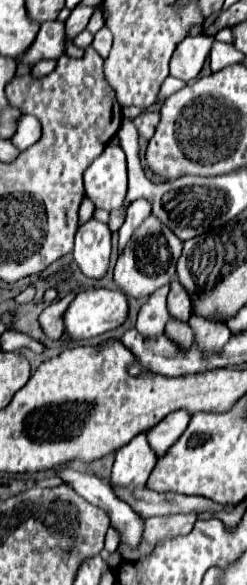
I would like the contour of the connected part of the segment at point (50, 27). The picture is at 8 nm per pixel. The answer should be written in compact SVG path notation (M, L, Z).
M44 22L40 26L40 32L34 44L26 50L20 62L36 64L46 58L60 58L62 54L66 54L66 46L68 46L68 40L66 40L64 26L54 26L54 22Z

